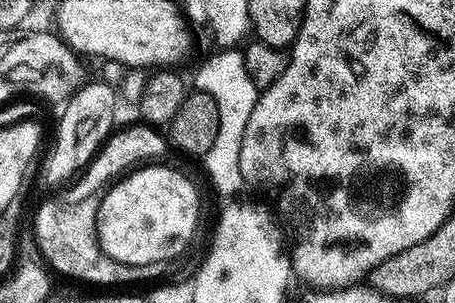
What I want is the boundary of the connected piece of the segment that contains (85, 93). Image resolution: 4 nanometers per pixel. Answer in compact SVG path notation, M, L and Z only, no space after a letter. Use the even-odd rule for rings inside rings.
M84 82L79 92L67 100L62 111L59 128L55 131L55 144L43 163L43 179L47 183L66 184L91 162L96 151L112 134L111 126L115 123L115 91L107 83Z

